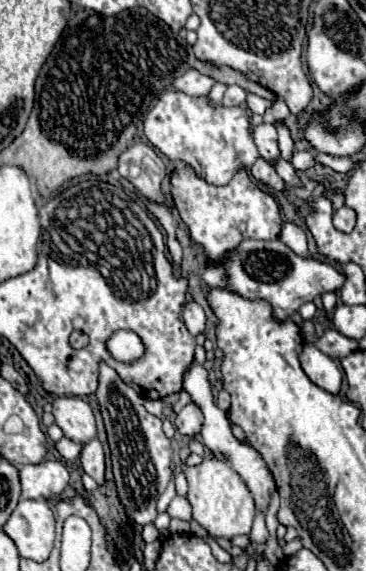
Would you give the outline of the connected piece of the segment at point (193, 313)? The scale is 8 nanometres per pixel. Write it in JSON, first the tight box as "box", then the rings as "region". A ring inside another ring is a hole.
{"box":[181,301,205,335],"region":[[[195,301],[185,303],[181,317],[183,317],[183,323],[187,325],[191,335],[197,335],[197,333],[205,331],[205,311],[199,303],[195,303]]]}

